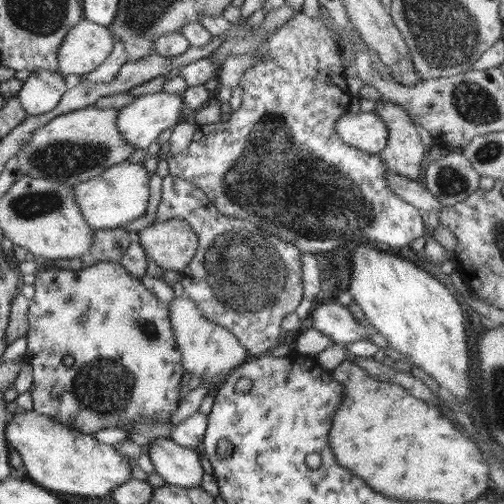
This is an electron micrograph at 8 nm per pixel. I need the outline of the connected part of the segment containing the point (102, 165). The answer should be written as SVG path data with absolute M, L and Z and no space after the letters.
M96 106L56 116L34 130L30 140L24 142L24 146L14 154L20 162L22 174L74 185L90 180L107 168L128 160L136 147L132 147L120 133L116 116L117 109L99 109Z

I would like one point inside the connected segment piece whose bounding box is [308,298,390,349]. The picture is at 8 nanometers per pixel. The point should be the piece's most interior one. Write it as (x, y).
(331, 318)

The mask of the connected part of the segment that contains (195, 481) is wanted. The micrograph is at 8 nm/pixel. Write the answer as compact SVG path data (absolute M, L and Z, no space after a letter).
M156 438L146 444L148 447L149 457L154 464L156 473L158 473L168 485L181 486L182 488L200 487L202 476L204 476L204 468L200 463L203 454L200 449L184 448L176 444L169 438Z

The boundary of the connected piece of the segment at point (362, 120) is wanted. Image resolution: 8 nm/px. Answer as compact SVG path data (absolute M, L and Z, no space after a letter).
M348 111L336 122L336 131L344 143L373 155L380 155L388 146L388 127L376 111Z

